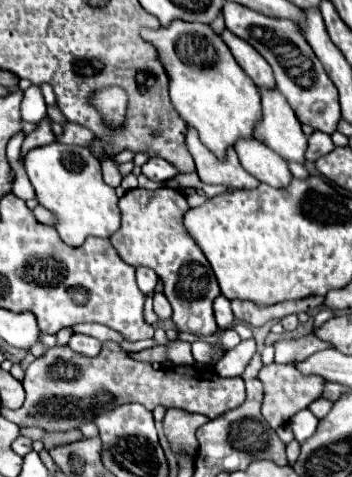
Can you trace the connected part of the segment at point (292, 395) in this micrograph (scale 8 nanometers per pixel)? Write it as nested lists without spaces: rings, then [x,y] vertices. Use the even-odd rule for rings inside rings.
[[[275,362],[261,368],[259,380],[263,382],[263,390],[265,390],[261,414],[269,422],[269,426],[273,430],[277,430],[279,426],[287,424],[291,414],[307,408],[315,398],[321,396],[323,388],[325,388],[325,380],[323,378],[319,378],[319,376],[303,376],[293,366],[289,366],[289,364],[275,364]]]

